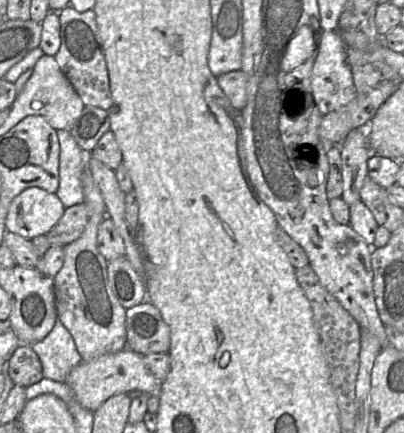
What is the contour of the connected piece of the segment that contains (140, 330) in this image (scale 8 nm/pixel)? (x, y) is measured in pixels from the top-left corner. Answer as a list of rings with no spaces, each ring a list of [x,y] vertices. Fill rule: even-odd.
[[[149,300],[126,309],[126,348],[138,354],[168,352],[170,327]]]

